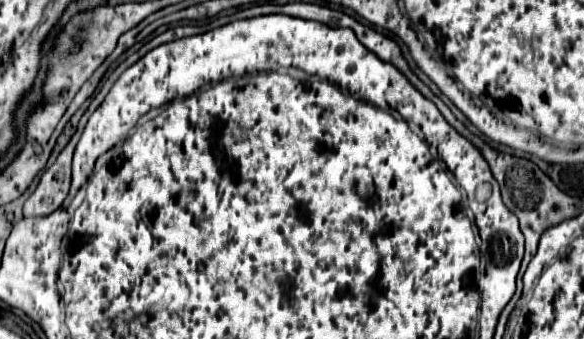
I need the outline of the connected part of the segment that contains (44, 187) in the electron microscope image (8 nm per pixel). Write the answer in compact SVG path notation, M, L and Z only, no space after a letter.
M74 139L60 151L58 159L54 165L50 165L40 181L38 187L34 189L34 193L26 199L24 203L24 215L26 217L40 217L40 215L48 215L50 211L58 209L64 201L64 197L68 195L68 187L70 187L70 161L72 161L72 153L74 153Z

